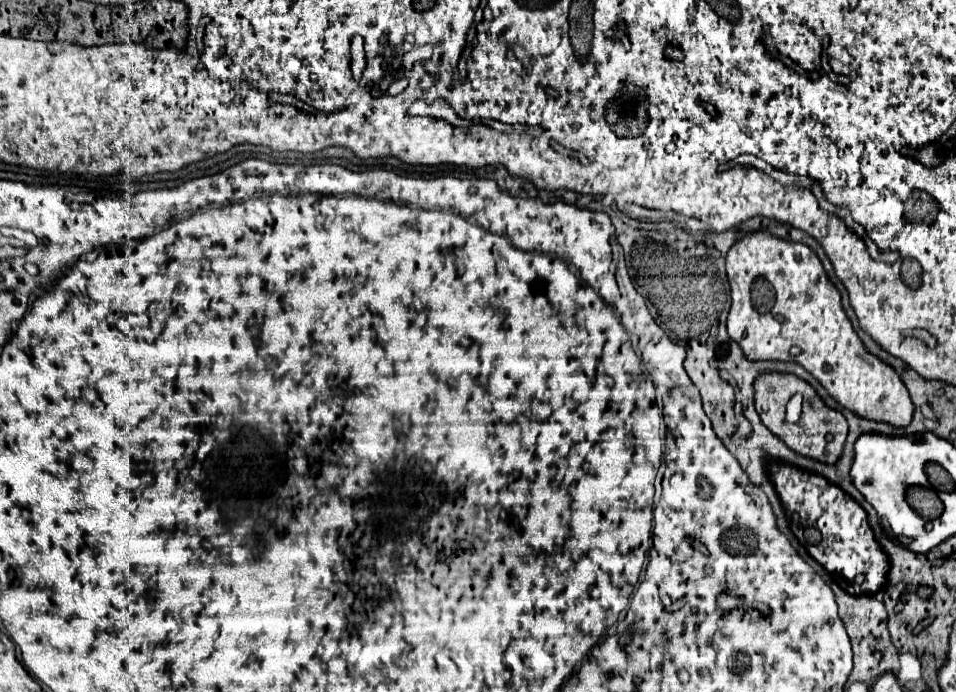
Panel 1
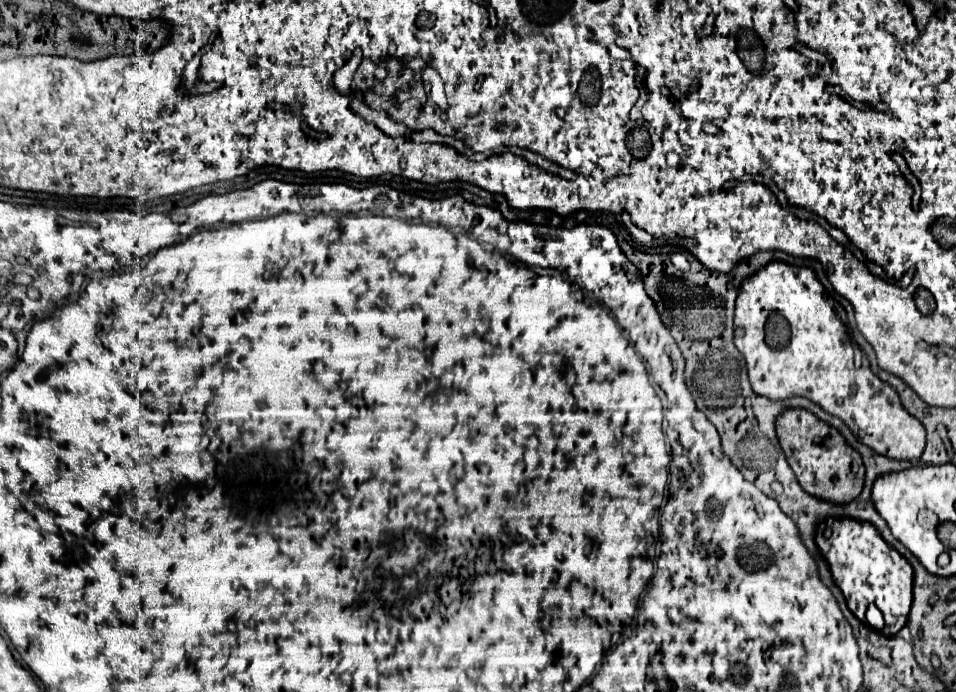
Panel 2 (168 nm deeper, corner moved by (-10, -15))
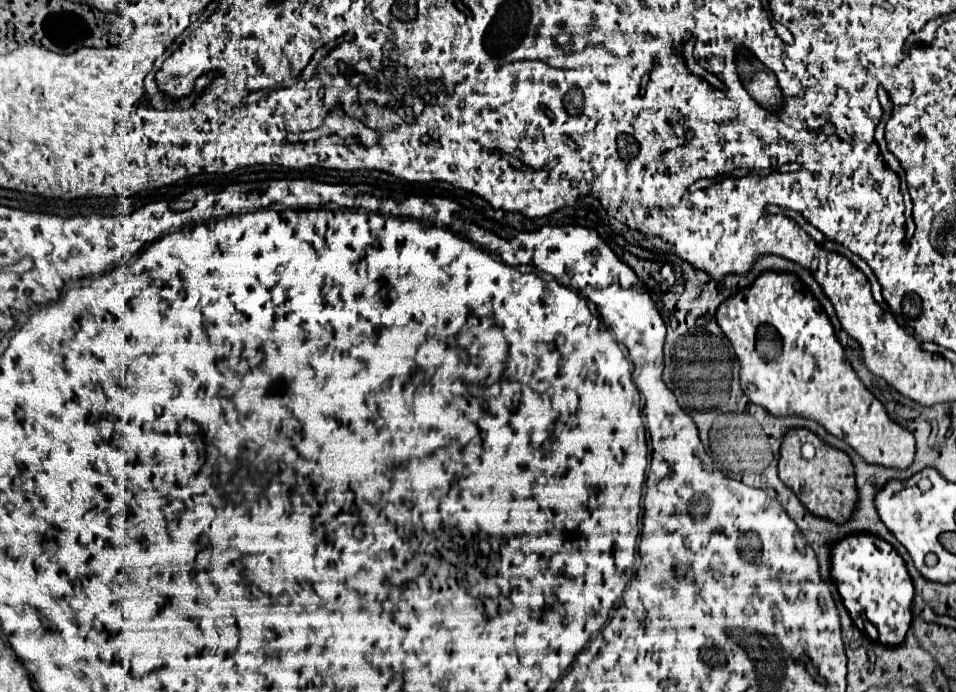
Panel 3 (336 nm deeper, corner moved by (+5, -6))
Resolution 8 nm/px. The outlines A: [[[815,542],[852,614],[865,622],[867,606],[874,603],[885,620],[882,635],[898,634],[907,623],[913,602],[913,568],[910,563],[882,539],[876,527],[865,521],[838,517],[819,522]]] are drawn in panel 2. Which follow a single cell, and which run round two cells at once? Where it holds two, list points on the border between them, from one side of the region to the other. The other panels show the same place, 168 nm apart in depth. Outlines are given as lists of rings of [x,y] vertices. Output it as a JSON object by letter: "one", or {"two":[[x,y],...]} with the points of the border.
{"A":"one"}

